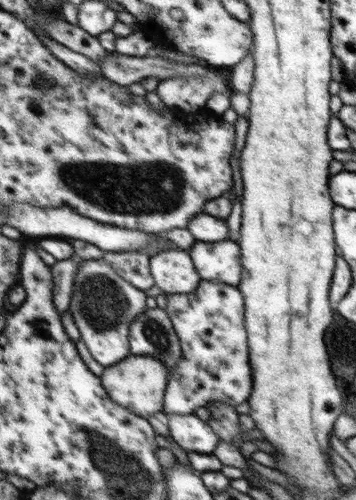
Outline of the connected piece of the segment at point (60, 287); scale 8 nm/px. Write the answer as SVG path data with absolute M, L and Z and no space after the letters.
M75 254L67 260L56 261L50 266L53 281L53 302L57 312L62 315L72 301L73 285L81 259Z

